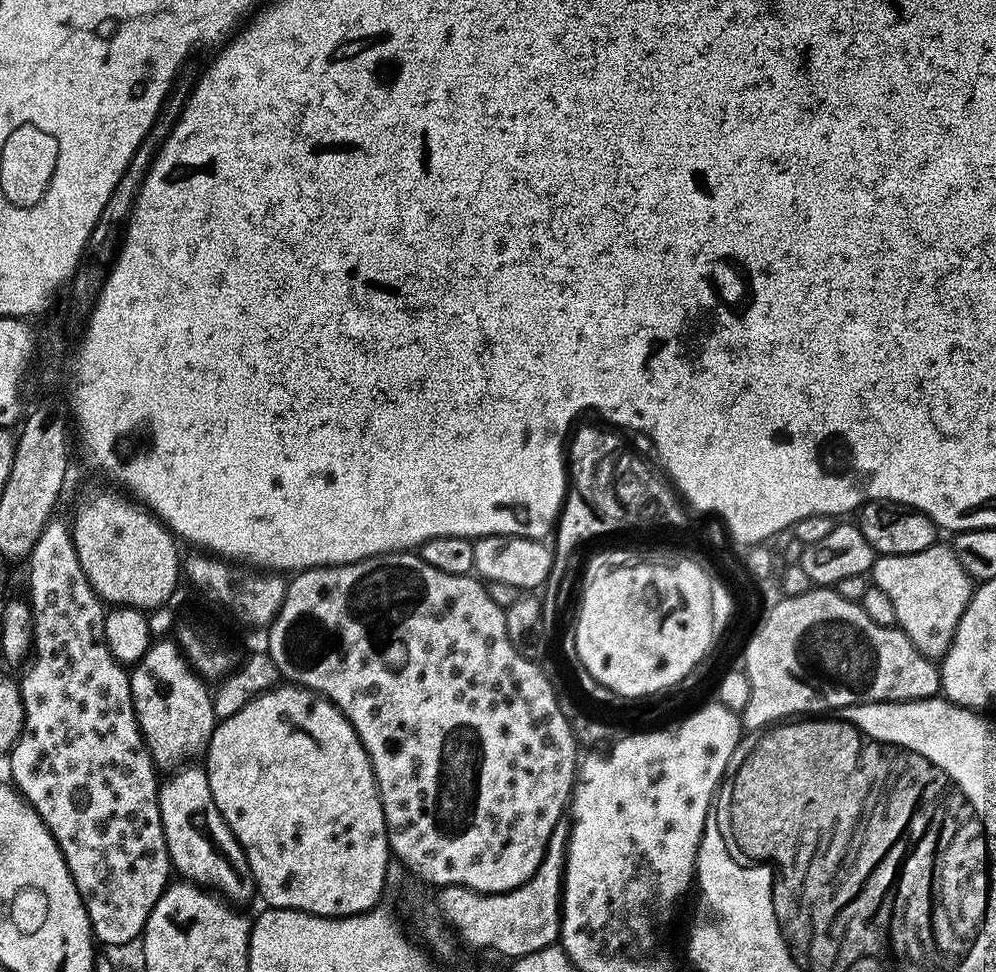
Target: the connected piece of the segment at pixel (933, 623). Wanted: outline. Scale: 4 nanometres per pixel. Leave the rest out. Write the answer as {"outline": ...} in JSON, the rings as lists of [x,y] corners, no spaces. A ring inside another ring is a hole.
{"outline":[[[937,542],[926,550],[918,550],[918,554],[877,555],[870,580],[894,602],[897,625],[916,649],[929,658],[943,658],[974,591],[974,581],[962,570],[954,550],[947,543]]]}

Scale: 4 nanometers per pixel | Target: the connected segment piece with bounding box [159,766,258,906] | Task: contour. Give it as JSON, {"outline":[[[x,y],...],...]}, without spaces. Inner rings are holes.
{"outline":[[[180,766],[171,773],[168,781],[159,785],[160,789],[160,813],[162,814],[162,830],[166,834],[166,846],[168,857],[172,860],[173,869],[181,872],[185,881],[199,884],[205,890],[215,890],[223,899],[236,906],[245,906],[253,899],[257,899],[256,883],[250,874],[250,862],[246,862],[246,854],[242,846],[238,846],[238,838],[226,826],[226,818],[214,806],[214,794],[210,794],[210,782],[208,773],[203,767],[186,768]]]}

